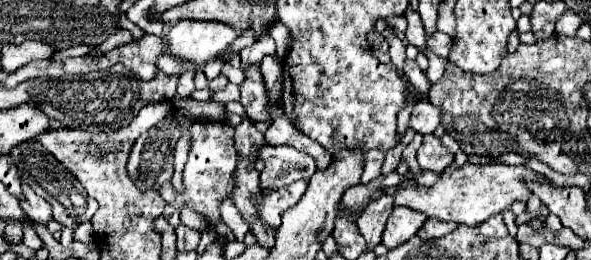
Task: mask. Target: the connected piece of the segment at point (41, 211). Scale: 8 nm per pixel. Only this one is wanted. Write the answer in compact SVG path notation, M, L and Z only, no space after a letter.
M21 184L21 188L23 188L23 196L19 198L19 206L23 208L23 212L31 220L47 224L51 220L51 206L43 198L39 198L35 192L31 192L29 186Z

